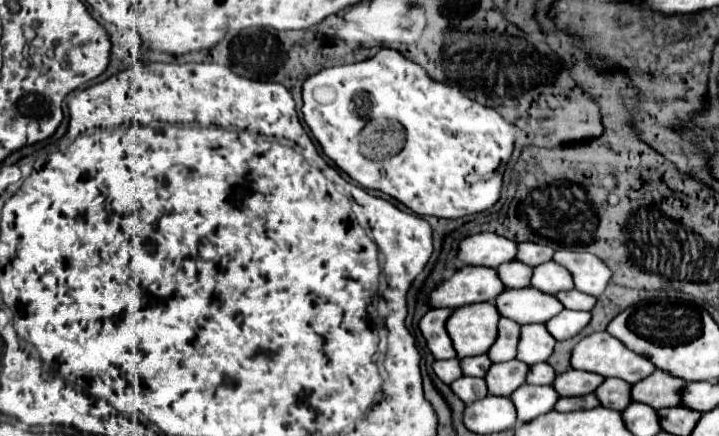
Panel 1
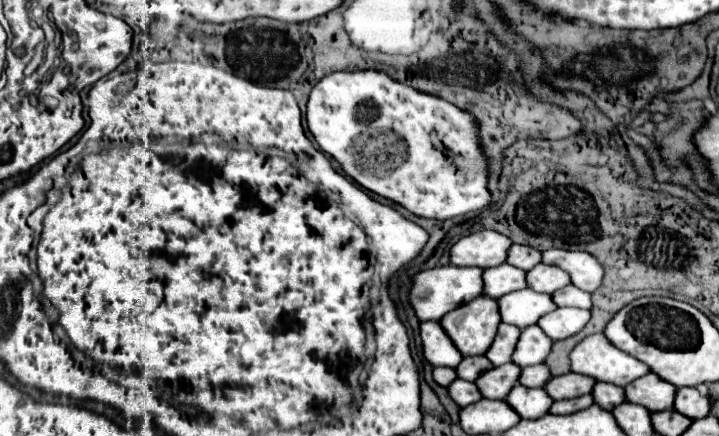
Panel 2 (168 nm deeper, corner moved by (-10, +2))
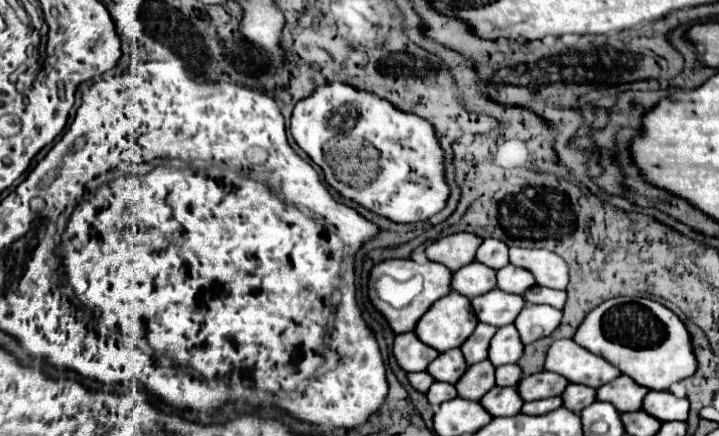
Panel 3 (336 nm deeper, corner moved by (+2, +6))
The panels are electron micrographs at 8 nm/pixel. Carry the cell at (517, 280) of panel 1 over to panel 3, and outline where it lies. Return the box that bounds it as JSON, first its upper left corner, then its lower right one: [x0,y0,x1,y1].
[452,262,496,300]

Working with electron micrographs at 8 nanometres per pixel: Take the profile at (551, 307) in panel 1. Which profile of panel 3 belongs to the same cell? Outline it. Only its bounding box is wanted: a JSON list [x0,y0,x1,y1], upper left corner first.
[472,288,526,328]

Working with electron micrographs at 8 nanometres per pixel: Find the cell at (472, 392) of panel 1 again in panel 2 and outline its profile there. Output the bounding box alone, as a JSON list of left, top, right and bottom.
[448,380,482,408]

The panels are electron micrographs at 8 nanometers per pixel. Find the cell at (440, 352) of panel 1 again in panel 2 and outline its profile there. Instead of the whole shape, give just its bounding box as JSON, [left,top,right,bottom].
[420,322,462,368]

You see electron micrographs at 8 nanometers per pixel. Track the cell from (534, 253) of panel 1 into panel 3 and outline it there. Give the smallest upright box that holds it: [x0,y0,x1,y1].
[476,238,508,270]

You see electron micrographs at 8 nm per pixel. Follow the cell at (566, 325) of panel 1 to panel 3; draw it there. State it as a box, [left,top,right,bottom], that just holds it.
[514,304,562,344]

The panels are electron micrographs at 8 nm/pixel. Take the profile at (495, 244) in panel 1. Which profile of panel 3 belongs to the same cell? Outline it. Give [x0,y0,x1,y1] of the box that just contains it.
[426,232,482,272]

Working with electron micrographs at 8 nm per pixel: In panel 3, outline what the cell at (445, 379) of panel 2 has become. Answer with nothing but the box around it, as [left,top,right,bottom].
[408,370,434,392]

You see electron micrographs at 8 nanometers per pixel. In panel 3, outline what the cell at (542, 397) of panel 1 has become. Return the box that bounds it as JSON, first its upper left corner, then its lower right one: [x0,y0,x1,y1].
[480,386,524,416]

